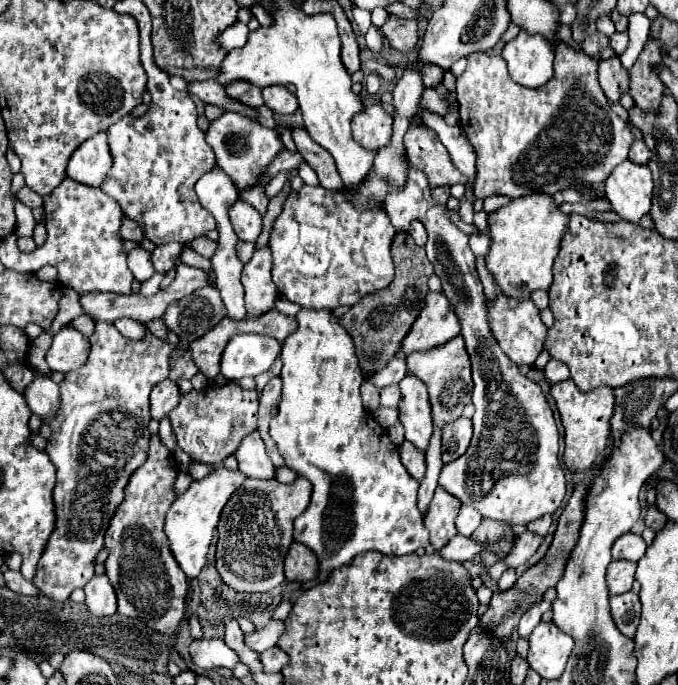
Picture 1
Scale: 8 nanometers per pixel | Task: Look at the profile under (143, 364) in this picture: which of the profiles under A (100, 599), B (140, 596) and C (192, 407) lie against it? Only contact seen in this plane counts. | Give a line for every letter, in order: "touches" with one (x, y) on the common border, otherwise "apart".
A: touches (88, 581)
B: touches (123, 490)
C: apart

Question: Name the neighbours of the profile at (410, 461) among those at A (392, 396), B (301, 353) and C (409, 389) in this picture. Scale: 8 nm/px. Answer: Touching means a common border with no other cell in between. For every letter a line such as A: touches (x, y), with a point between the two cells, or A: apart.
A: apart
B: touches (405, 467)
C: touches (415, 445)

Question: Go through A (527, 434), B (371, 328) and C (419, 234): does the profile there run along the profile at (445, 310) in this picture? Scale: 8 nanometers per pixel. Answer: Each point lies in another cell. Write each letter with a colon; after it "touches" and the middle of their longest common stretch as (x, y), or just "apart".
A: touches (453, 310)
B: touches (411, 325)
C: apart

